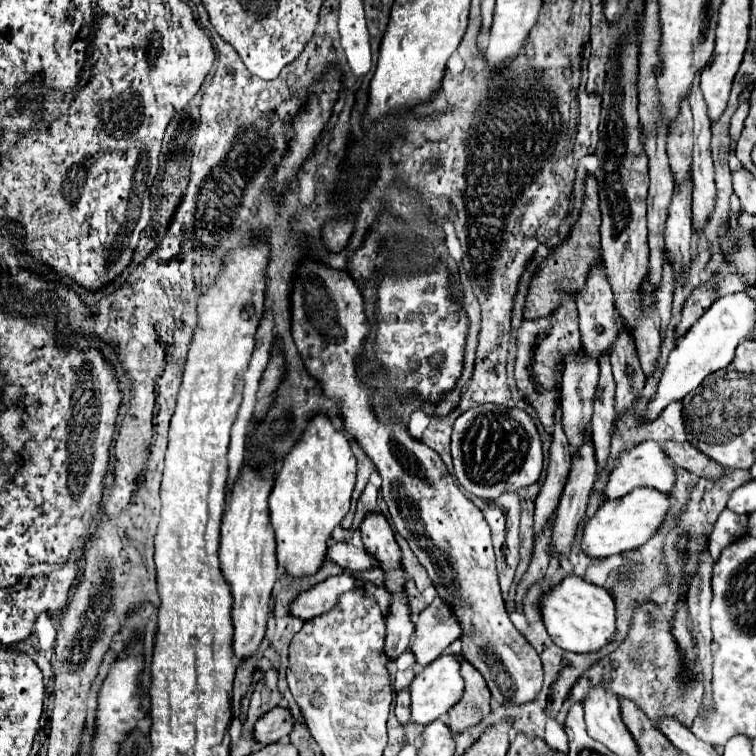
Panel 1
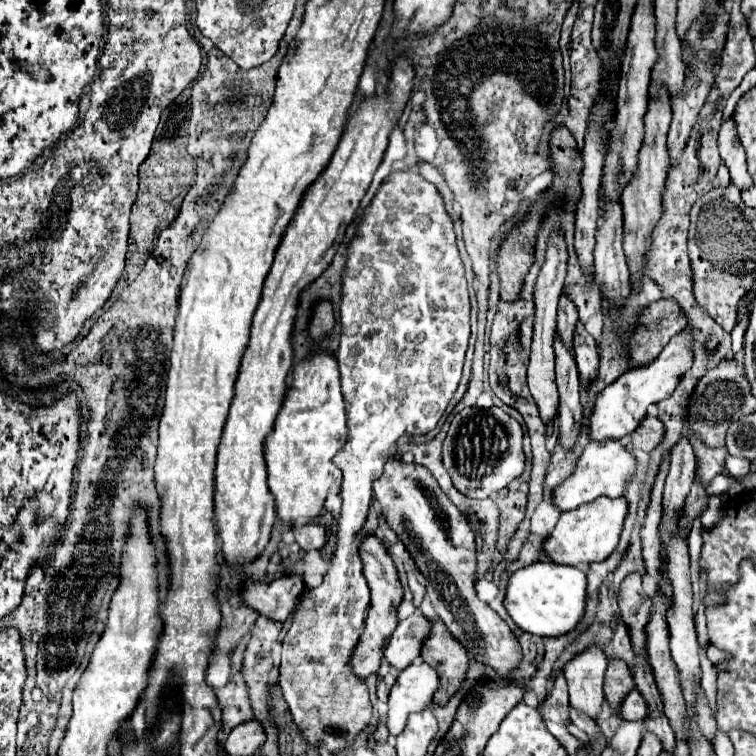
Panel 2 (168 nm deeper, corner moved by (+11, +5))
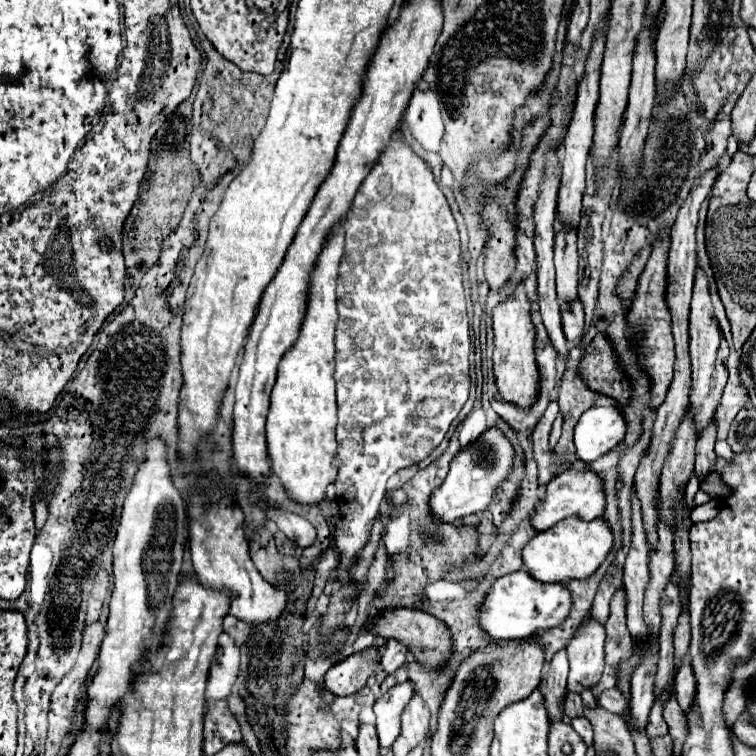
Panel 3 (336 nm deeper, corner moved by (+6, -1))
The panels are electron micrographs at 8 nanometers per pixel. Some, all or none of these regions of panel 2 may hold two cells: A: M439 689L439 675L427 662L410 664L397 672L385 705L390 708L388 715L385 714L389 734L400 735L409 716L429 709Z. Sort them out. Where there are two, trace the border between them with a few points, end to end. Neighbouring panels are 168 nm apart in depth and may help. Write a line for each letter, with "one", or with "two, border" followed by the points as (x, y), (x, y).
A: one

